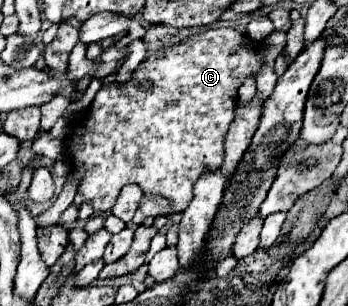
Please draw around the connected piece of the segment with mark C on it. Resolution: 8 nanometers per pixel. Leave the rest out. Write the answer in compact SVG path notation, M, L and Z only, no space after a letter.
M215 28L215 30L207 30L207 32L201 32L201 34L195 34L195 36L189 36L187 40L179 42L179 44L173 44L169 48L159 48L151 58L143 60L137 70L133 72L131 80L127 82L111 82L111 84L103 84L101 90L95 94L93 102L89 104L87 110L83 110L81 114L77 116L71 116L69 118L69 134L65 138L65 160L69 162L71 166L71 174L75 174L79 178L79 186L77 186L77 192L85 198L85 202L89 202L93 206L95 212L107 212L113 208L121 188L125 184L139 184L143 188L143 192L147 194L161 194L165 198L169 198L173 202L173 212L181 212L187 208L187 202L191 202L193 198L193 184L195 180L207 172L207 170L215 170L221 166L223 162L223 134L227 134L227 126L231 122L231 114L235 110L235 102L237 102L237 88L243 84L243 78L247 74L257 74L259 66L261 66L261 50L251 50L247 52L243 48L243 42L247 40L245 34L233 30L233 28Z

